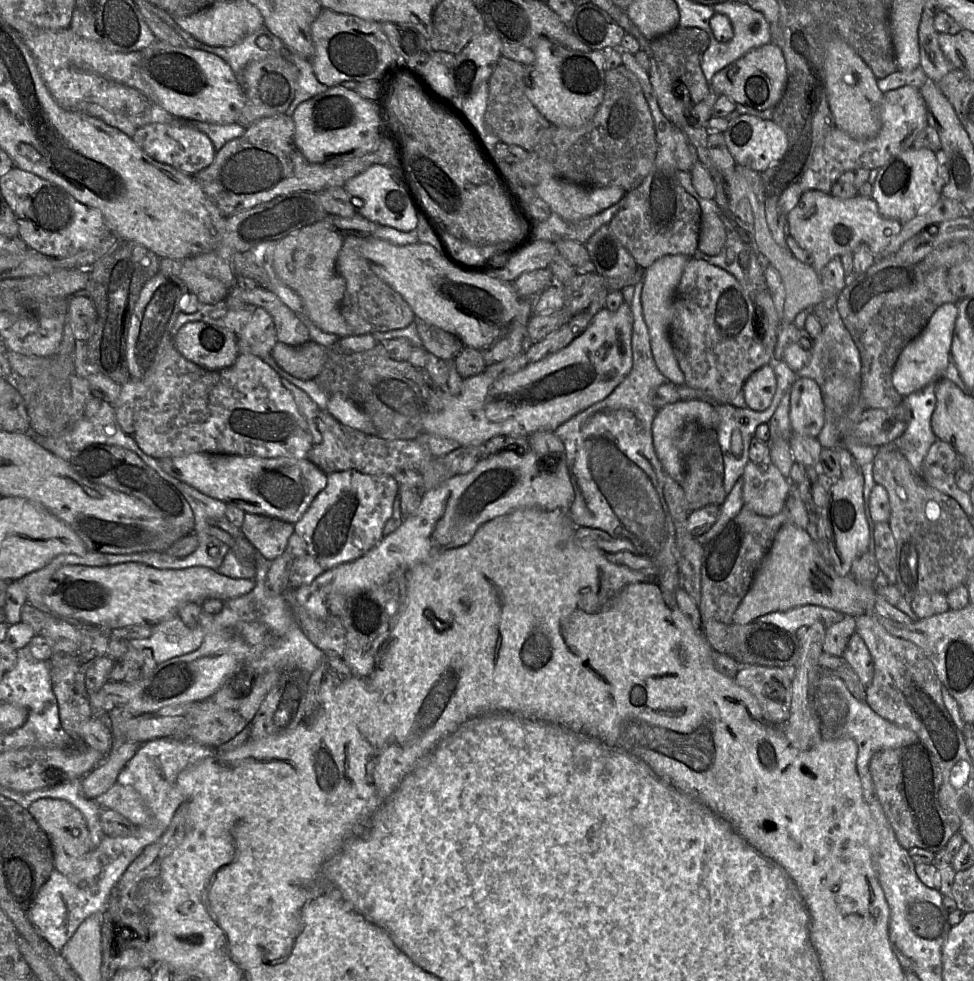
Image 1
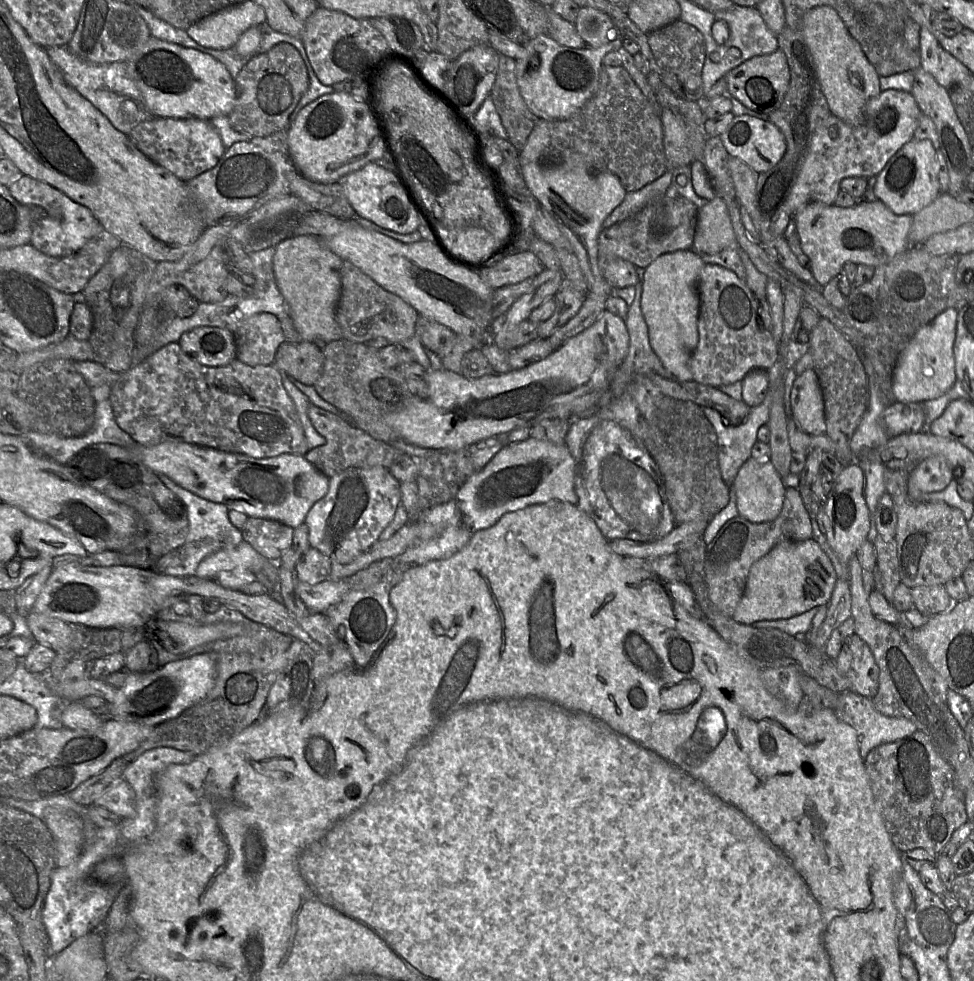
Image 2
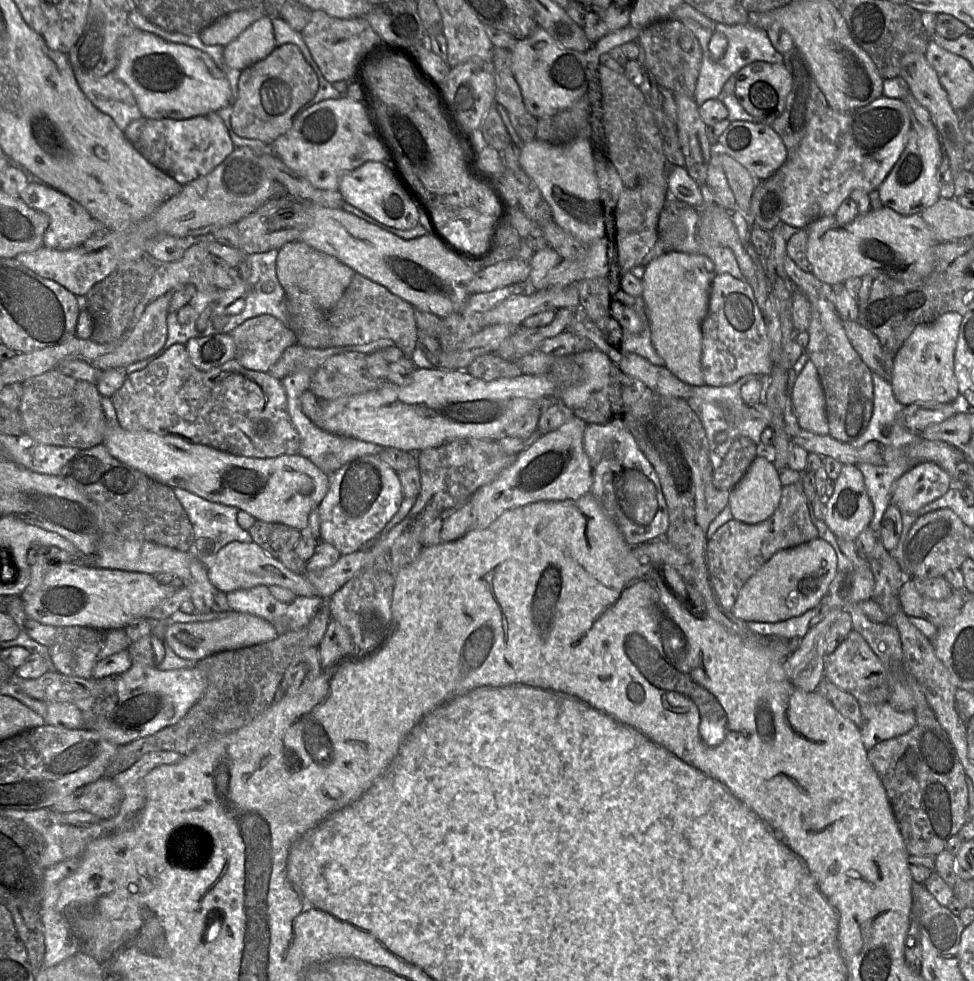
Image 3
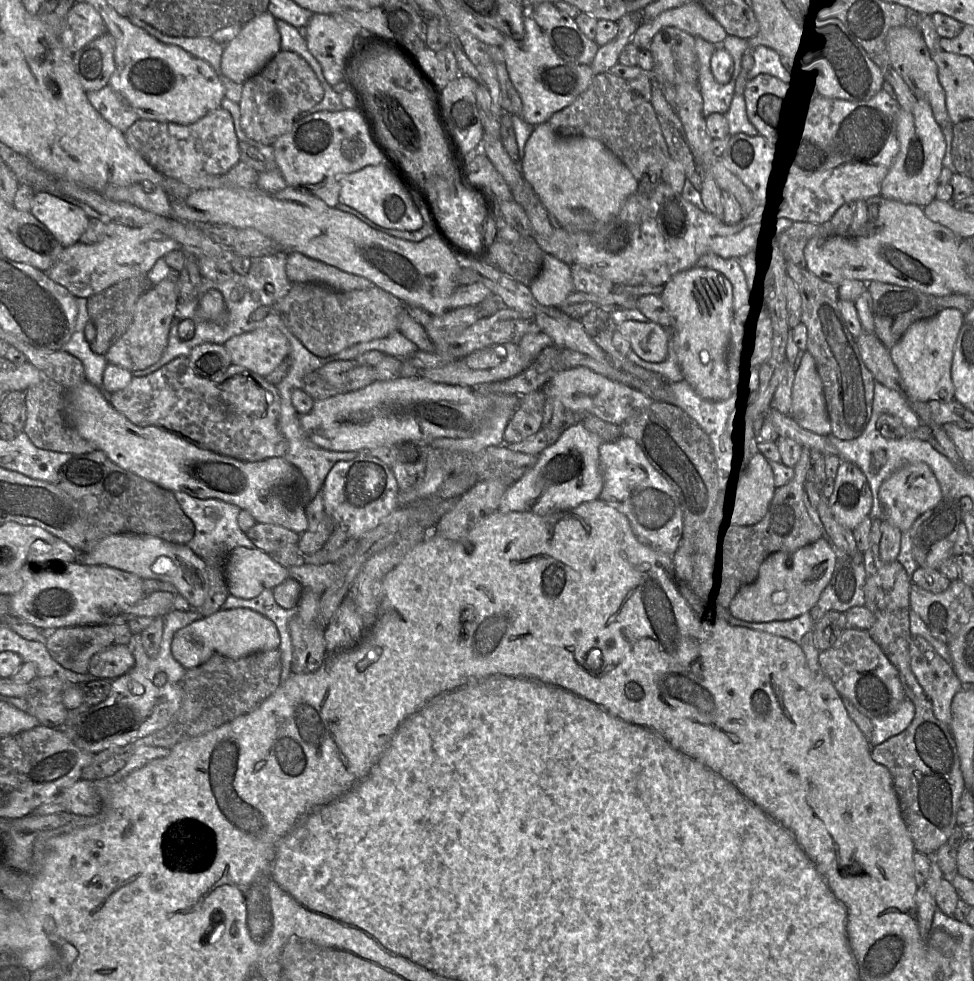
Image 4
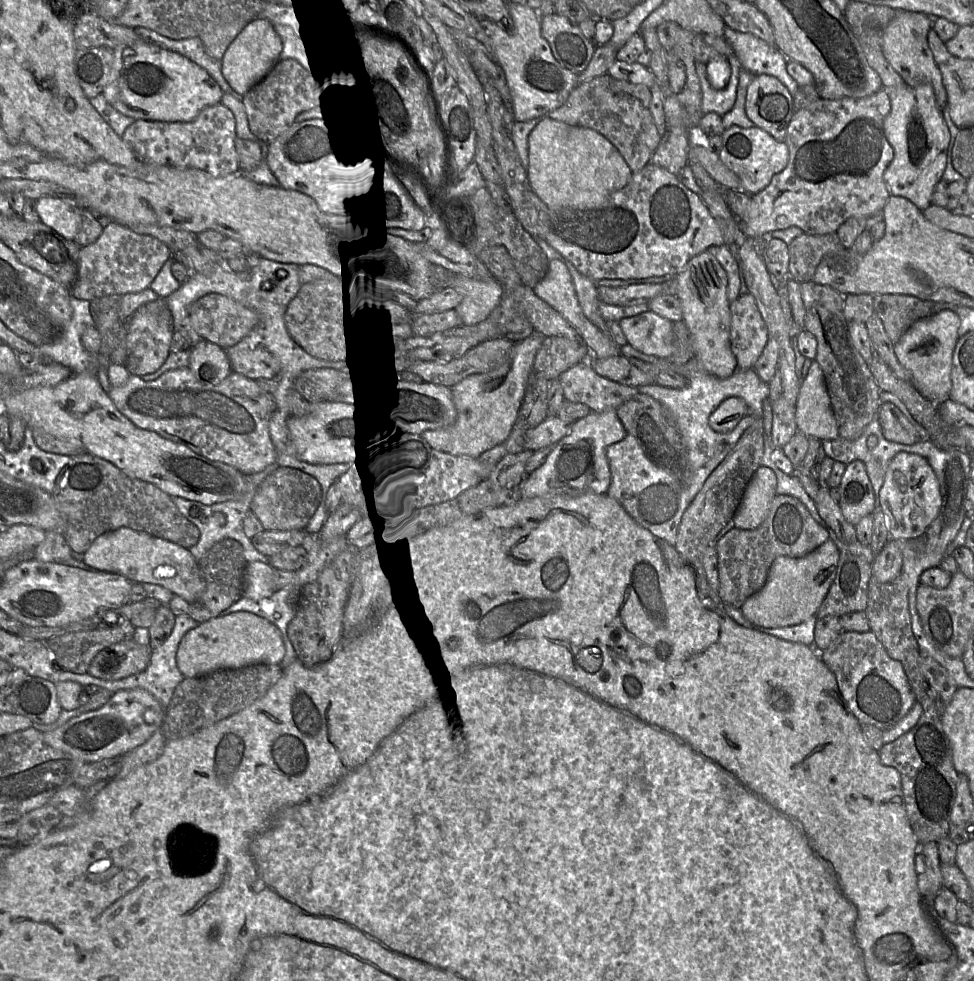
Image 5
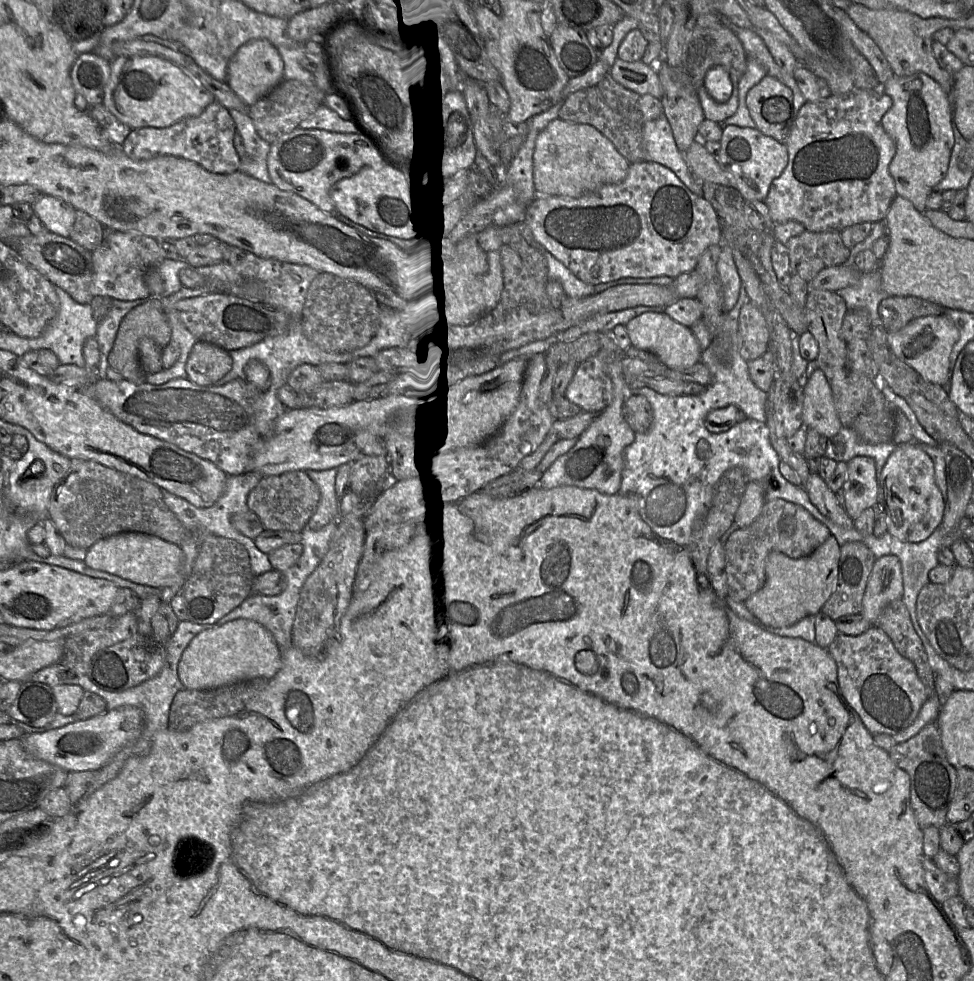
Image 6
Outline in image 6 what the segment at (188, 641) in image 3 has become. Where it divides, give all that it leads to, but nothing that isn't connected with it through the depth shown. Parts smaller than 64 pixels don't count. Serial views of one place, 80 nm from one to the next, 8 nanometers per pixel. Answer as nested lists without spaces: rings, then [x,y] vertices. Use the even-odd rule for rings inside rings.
[[[239,618],[198,633],[182,653],[178,674],[184,688],[209,690],[255,678],[270,679],[281,665],[282,650],[272,634],[253,620]]]

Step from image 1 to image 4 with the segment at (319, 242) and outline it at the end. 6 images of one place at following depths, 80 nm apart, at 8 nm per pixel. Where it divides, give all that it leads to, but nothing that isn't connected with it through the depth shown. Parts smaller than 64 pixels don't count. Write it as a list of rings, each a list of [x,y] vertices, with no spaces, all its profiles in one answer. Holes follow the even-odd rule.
[[[298,252],[288,253],[286,275],[293,283],[319,283],[342,292],[366,290],[375,286],[366,278],[345,272]]]

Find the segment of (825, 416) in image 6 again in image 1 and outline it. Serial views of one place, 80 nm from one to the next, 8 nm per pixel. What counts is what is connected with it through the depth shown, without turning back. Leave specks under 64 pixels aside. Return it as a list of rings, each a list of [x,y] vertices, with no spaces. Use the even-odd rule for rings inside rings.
[[[798,377],[791,388],[790,424],[792,432],[806,437],[818,437],[825,424],[822,390],[808,377]]]

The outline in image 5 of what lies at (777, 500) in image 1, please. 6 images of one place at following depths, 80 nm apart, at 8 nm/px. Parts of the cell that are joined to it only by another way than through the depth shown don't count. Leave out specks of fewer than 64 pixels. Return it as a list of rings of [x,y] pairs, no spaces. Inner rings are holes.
[[[758,467],[733,515],[732,520],[736,528],[754,529],[765,520],[776,495],[776,483],[776,475],[771,468]]]

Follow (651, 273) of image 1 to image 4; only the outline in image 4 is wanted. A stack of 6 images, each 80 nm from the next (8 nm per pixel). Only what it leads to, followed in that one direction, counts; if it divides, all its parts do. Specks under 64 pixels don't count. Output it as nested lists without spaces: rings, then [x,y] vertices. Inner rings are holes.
[[[697,263],[686,270],[674,274],[663,286],[662,298],[673,319],[675,331],[675,351],[683,379],[693,386],[703,397],[722,401],[735,392],[728,391],[724,384],[727,379],[726,350],[729,337],[729,311],[732,303],[732,285],[727,276],[717,269],[698,266]]]

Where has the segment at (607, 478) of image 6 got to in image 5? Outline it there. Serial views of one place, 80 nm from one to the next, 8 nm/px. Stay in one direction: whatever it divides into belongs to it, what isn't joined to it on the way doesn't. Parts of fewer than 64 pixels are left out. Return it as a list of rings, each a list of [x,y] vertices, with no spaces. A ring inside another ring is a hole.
[[[617,409],[601,413],[591,412],[575,421],[569,433],[553,446],[546,461],[521,482],[519,498],[607,493],[611,483],[611,472],[606,449],[627,435],[617,415]]]

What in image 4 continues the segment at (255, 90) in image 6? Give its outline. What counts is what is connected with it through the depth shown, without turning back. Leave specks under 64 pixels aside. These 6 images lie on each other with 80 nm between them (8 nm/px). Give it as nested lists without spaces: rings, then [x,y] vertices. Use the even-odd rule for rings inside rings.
[[[268,11],[245,23],[238,35],[224,47],[221,68],[229,79],[243,84],[247,79],[259,73],[281,50],[281,36],[276,18]]]

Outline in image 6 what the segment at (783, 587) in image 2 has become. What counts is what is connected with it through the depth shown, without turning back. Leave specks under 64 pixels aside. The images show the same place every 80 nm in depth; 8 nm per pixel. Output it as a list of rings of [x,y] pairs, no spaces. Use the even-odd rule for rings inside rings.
[[[830,534],[811,554],[799,559],[770,552],[765,564],[765,584],[743,601],[744,605],[764,625],[774,628],[788,627],[807,616],[816,615],[836,588],[840,547]]]

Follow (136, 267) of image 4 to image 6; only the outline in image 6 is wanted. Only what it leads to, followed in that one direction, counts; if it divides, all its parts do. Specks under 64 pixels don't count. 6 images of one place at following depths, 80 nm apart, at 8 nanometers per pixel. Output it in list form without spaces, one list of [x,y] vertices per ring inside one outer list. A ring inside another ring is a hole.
[[[109,231],[101,246],[91,252],[93,279],[90,292],[94,297],[125,301],[151,297],[144,282],[144,275],[147,270],[158,267],[165,259],[165,253],[158,240],[135,231]]]

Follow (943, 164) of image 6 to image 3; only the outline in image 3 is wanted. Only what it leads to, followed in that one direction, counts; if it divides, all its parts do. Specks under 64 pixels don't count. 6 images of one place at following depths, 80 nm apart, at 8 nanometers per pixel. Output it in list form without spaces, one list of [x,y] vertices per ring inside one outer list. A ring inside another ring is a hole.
[[[935,126],[924,130],[911,128],[907,144],[883,183],[876,190],[884,206],[901,215],[921,214],[940,198],[937,171],[942,159],[942,145]]]

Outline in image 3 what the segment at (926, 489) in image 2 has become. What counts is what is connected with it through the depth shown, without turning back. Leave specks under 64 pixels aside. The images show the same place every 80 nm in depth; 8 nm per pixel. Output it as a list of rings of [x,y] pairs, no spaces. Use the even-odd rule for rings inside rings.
[[[920,463],[896,481],[890,503],[902,514],[912,513],[944,495],[950,480],[951,476],[936,463]]]

